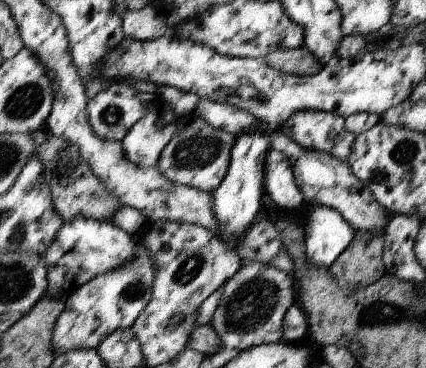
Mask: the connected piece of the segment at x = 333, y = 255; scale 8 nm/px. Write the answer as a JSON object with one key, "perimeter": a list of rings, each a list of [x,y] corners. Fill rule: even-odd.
{"perimeter":[[[307,206],[302,215],[302,226],[305,258],[318,269],[329,269],[350,246],[356,232],[329,207]]]}

